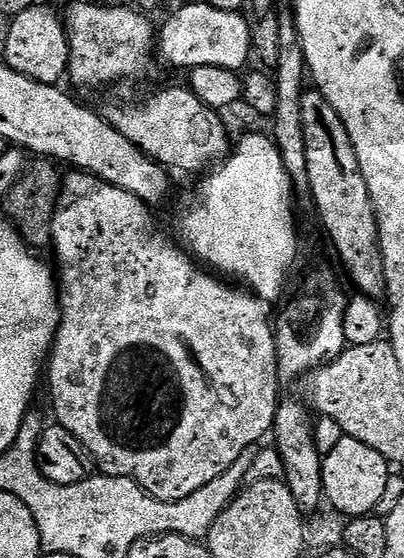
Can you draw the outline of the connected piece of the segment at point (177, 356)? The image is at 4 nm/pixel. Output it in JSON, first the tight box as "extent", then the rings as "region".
{"extent":[46,170,282,500],"region":[[[72,170],[69,173],[69,176],[67,173],[63,177],[60,185],[59,203],[51,224],[50,248],[51,251],[56,251],[54,268],[58,273],[60,325],[56,331],[56,341],[52,343],[52,351],[46,361],[46,384],[52,387],[55,423],[70,430],[70,434],[74,434],[90,450],[103,475],[135,480],[140,487],[159,500],[190,498],[190,494],[202,490],[202,486],[207,486],[224,471],[230,470],[230,466],[238,462],[242,450],[256,448],[261,443],[259,440],[267,432],[269,435],[273,431],[276,406],[282,399],[282,381],[276,357],[274,320],[273,317],[268,317],[269,301],[251,290],[245,290],[213,274],[207,267],[197,263],[179,243],[176,245],[170,237],[163,236],[156,229],[156,220],[152,217],[153,209],[143,204],[134,194],[88,172]]]}

